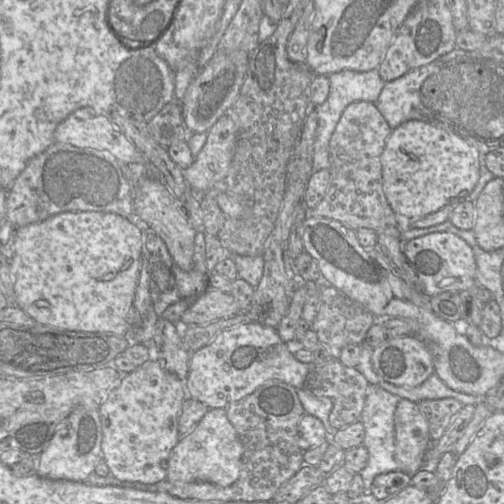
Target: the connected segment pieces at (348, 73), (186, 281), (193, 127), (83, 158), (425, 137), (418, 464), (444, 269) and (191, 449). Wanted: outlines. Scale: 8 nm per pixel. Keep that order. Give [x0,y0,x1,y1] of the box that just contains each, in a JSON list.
[[313,69,385,172],[171,231,206,298],[181,50,248,133],[6,142,154,235],[381,120,480,220],[394,398,431,475],[403,232,478,296],[167,409,244,487]]

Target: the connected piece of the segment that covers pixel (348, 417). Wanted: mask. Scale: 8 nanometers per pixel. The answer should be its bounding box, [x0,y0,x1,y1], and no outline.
[304,359,369,430]

